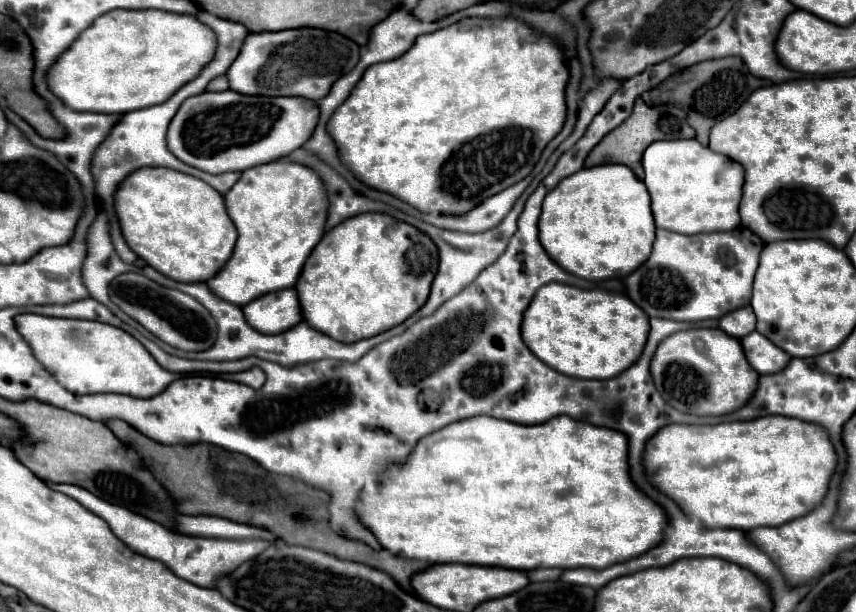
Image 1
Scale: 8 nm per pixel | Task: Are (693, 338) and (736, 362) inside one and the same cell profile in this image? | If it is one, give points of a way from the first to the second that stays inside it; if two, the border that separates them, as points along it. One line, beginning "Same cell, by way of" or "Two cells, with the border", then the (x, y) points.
Same cell, by way of (706, 336)

